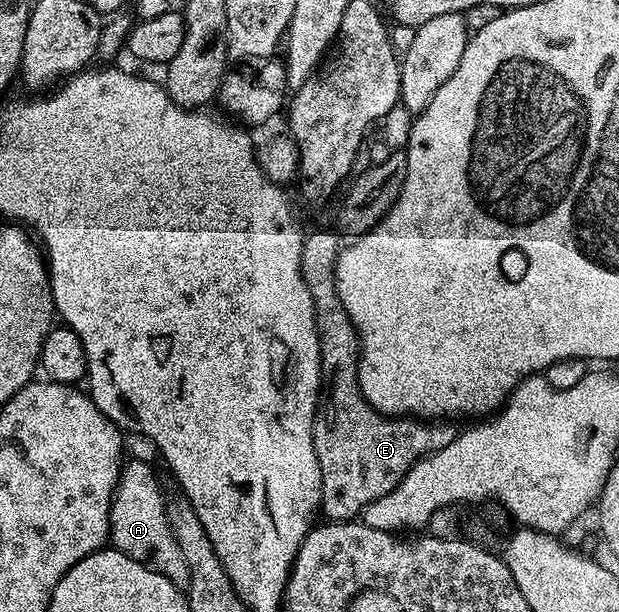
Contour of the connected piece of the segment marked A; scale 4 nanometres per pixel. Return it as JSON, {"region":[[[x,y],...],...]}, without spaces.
{"region":[[[129,458],[120,468],[120,484],[116,487],[116,495],[112,498],[112,530],[110,532],[110,543],[113,548],[126,557],[134,557],[142,565],[150,570],[162,573],[176,587],[187,588],[192,574],[186,569],[186,557],[182,557],[182,549],[178,549],[178,541],[174,541],[174,533],[170,529],[170,521],[166,521],[166,491],[160,488],[160,479],[156,471],[148,463],[140,459]]]}

